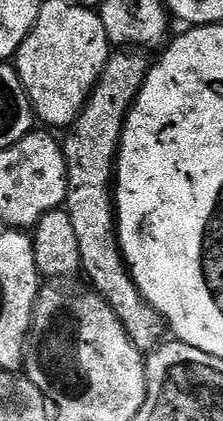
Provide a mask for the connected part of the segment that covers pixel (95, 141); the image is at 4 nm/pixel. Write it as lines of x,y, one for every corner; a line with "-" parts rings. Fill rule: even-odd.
117,50
103,66
97,84
91,90
89,101
79,118
64,133
63,151
69,192
65,196
64,211
71,218
75,239
79,241
81,272
90,280
92,291
98,292
115,310
123,322
131,342
142,354
148,354
162,343
167,325
159,313
141,297
125,267
117,238
115,223
115,196
111,185
115,180
117,150
121,146
121,131
133,99
139,94
151,67
151,60
141,50
-
93,283
93,284
92,284

